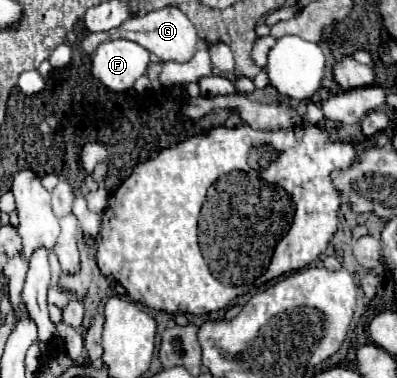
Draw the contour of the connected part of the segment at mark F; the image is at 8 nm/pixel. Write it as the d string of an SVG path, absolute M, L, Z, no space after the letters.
M108 40L92 58L92 74L110 90L124 92L146 74L150 52L132 40Z

